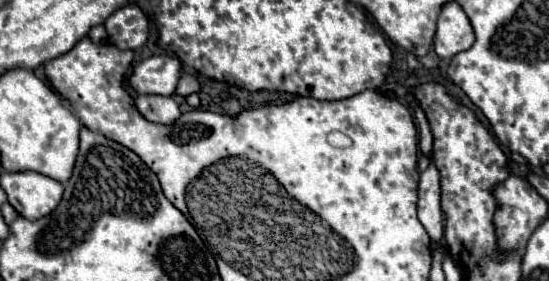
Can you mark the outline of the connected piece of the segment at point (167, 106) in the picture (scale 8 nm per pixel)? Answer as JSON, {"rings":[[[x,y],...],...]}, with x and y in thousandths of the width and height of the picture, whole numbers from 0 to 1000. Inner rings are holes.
{"rings":[[[259,335],[248,349],[248,384],[266,427],[288,441],[313,441],[328,413],[328,384],[310,342]]]}

